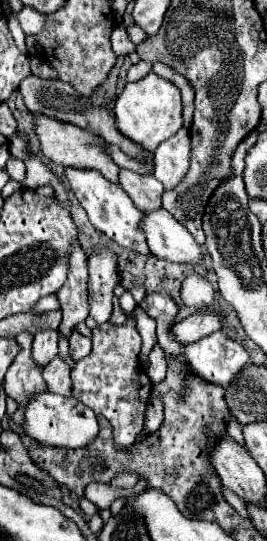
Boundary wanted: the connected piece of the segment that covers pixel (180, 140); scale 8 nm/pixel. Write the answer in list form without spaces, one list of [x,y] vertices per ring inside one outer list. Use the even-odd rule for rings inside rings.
[[[188,128],[164,140],[154,152],[154,176],[164,184],[164,190],[174,190],[190,170],[192,140]]]

